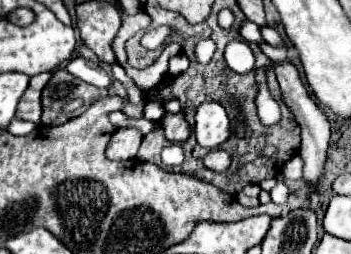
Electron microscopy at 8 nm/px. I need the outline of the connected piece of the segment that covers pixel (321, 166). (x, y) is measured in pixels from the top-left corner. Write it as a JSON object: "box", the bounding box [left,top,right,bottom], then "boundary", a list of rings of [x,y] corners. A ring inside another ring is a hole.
{"box":[275,63,331,183],"boundary":[[[275,63],[275,73],[277,73],[277,81],[281,85],[281,101],[289,107],[289,111],[295,115],[295,121],[301,125],[301,149],[299,155],[305,163],[303,167],[303,179],[309,183],[319,183],[319,179],[325,173],[325,161],[327,161],[327,147],[329,147],[329,135],[331,135],[331,127],[329,121],[325,117],[325,113],[317,107],[317,103],[313,101],[313,97],[307,93],[305,85],[301,83],[301,77],[295,69],[295,65],[285,63],[285,65],[277,65]]]}

